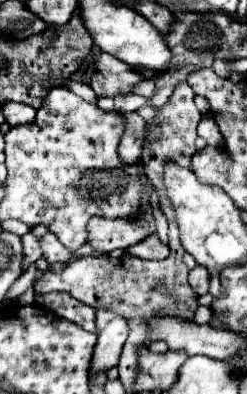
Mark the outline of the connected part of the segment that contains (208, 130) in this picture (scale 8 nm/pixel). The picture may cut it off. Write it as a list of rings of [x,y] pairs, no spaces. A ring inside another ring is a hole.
[[[203,116],[201,124],[199,124],[199,136],[205,138],[205,142],[209,146],[221,146],[221,134],[219,134],[219,128],[215,126],[215,120],[211,116]]]

